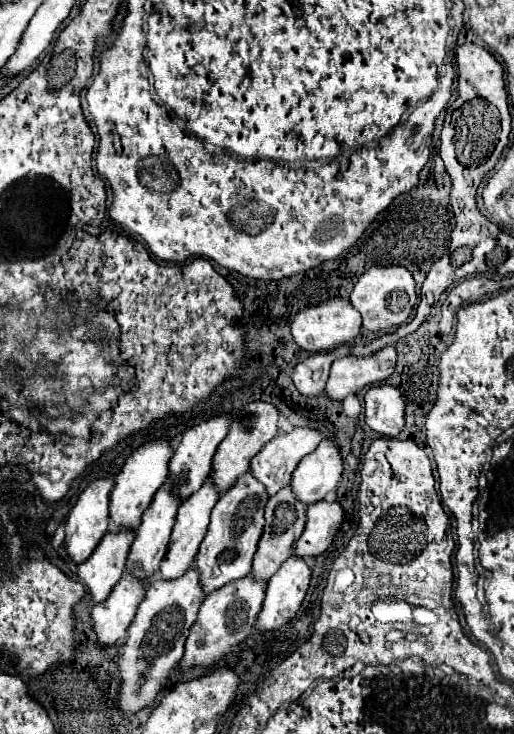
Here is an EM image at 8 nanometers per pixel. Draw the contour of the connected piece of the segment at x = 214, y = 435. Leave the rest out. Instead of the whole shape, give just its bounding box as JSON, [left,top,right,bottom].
[169,415,231,501]

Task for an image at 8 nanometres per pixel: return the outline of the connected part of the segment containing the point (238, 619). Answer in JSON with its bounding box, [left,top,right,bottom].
[179,575,267,673]

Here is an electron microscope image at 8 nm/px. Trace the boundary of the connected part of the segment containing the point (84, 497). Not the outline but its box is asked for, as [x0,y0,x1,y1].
[65,479,113,565]

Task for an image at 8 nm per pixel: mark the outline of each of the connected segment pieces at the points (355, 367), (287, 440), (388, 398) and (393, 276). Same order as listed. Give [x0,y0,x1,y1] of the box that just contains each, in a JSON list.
[[325,345,397,401],[251,427,321,497],[365,385,405,437],[351,265,417,331]]

